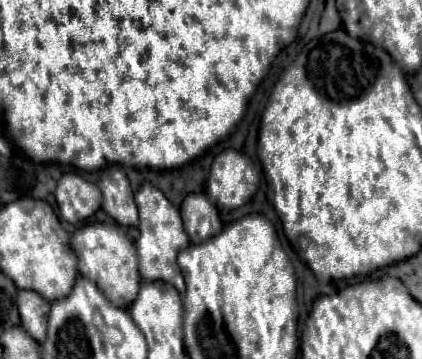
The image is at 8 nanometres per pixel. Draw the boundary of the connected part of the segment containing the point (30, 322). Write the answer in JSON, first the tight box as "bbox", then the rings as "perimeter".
{"bbox":[18,290,50,340],"perimeter":[[[20,290],[18,292],[18,310],[22,328],[36,340],[46,340],[46,322],[50,312],[50,302],[46,302],[40,294],[34,294],[34,290]]]}

